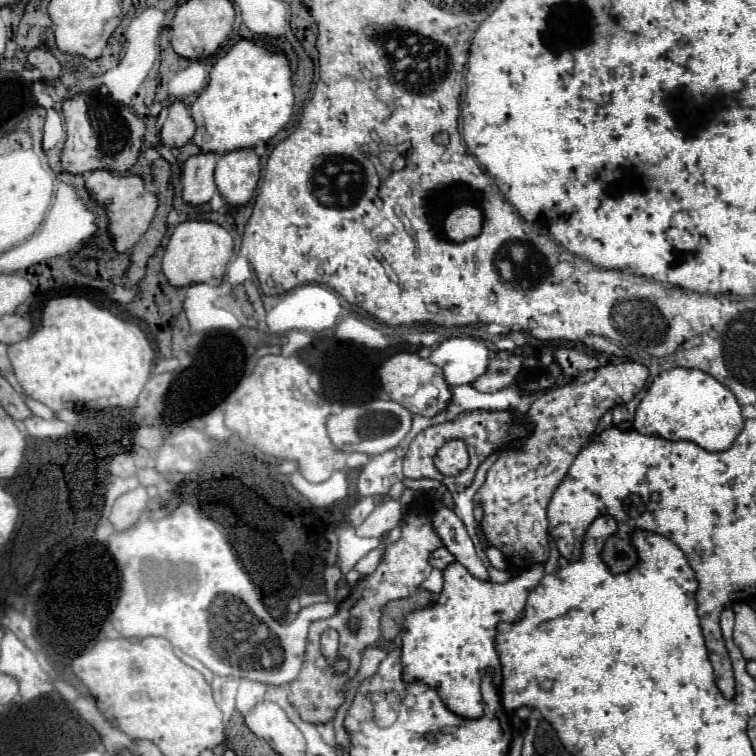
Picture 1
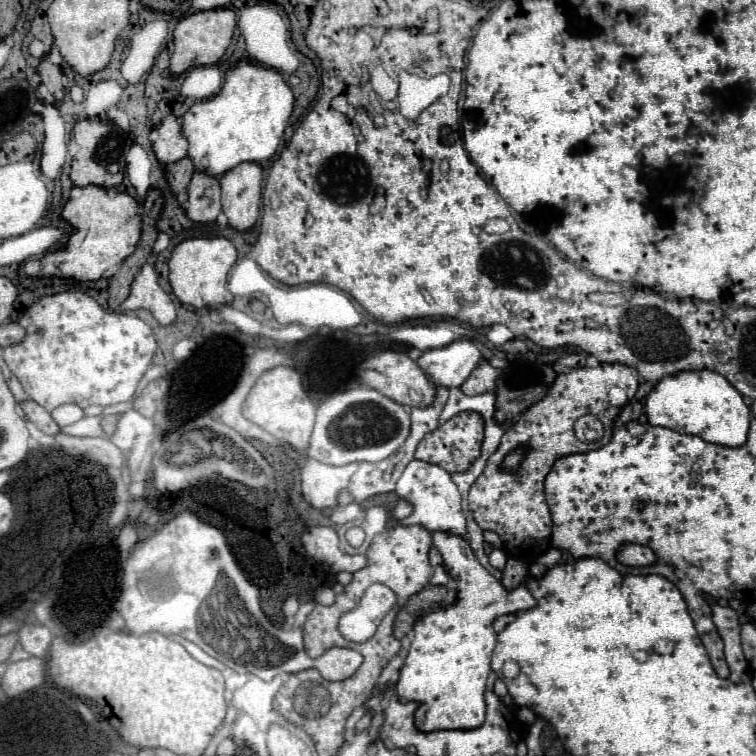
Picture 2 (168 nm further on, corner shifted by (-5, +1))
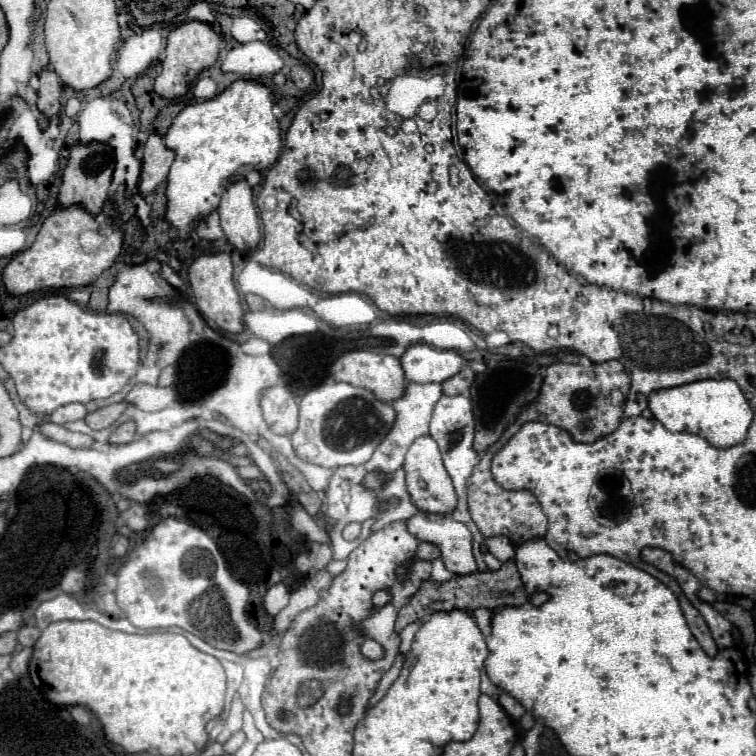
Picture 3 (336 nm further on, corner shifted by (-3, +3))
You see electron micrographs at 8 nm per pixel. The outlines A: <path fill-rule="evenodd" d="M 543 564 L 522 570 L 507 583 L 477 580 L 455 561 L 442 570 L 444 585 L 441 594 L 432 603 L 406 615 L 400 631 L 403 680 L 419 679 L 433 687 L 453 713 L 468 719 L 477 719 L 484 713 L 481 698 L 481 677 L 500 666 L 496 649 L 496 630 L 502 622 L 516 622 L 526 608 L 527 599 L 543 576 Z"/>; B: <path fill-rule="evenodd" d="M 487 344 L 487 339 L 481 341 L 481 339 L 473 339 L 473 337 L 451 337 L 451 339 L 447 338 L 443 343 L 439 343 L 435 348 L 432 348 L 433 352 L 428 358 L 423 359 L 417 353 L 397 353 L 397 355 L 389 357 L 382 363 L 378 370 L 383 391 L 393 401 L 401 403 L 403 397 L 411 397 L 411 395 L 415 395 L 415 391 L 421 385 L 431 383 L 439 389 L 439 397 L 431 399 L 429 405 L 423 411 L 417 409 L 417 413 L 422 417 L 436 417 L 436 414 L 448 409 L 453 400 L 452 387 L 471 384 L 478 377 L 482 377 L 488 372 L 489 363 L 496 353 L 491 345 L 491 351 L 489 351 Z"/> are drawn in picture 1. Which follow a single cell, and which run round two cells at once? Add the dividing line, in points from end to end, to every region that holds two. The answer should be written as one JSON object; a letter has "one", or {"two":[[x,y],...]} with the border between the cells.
{"A":"one","B":{"two":[[427,358],[442,370],[444,378],[451,388]]}}

